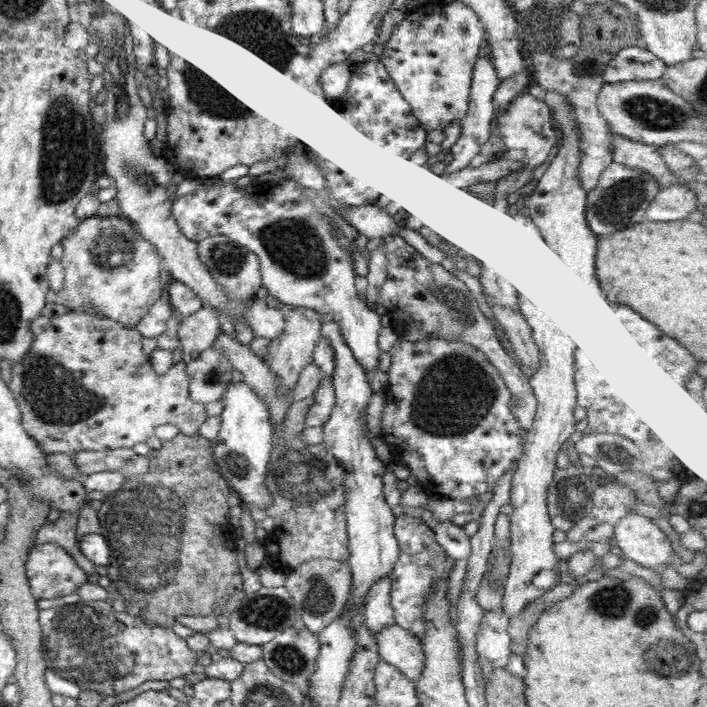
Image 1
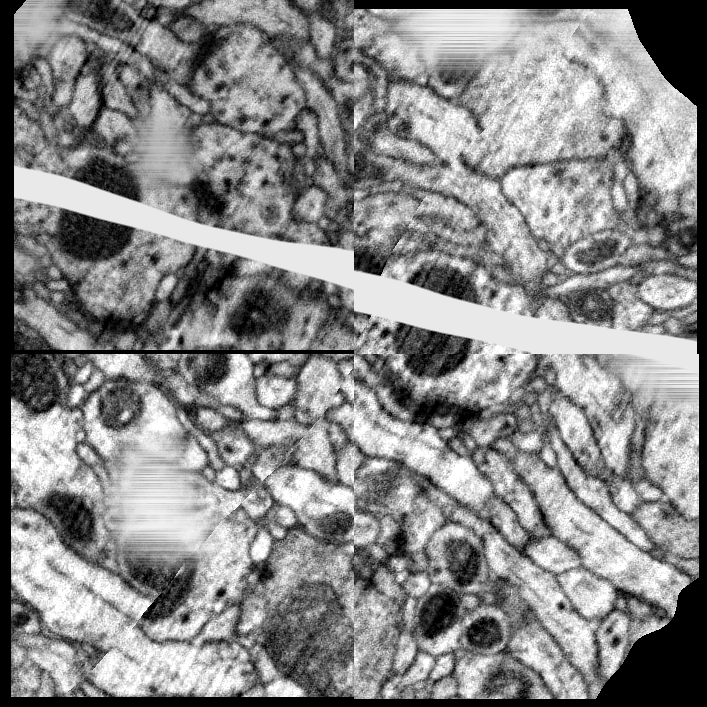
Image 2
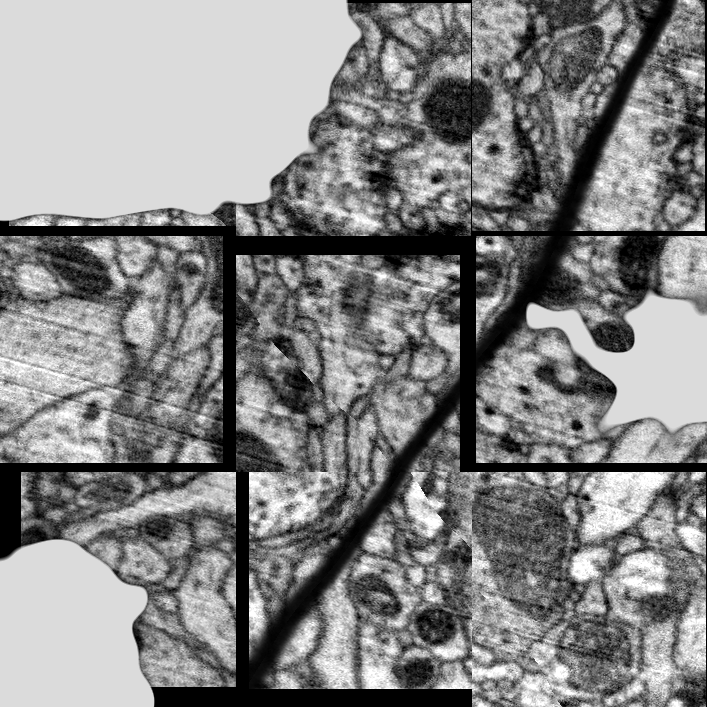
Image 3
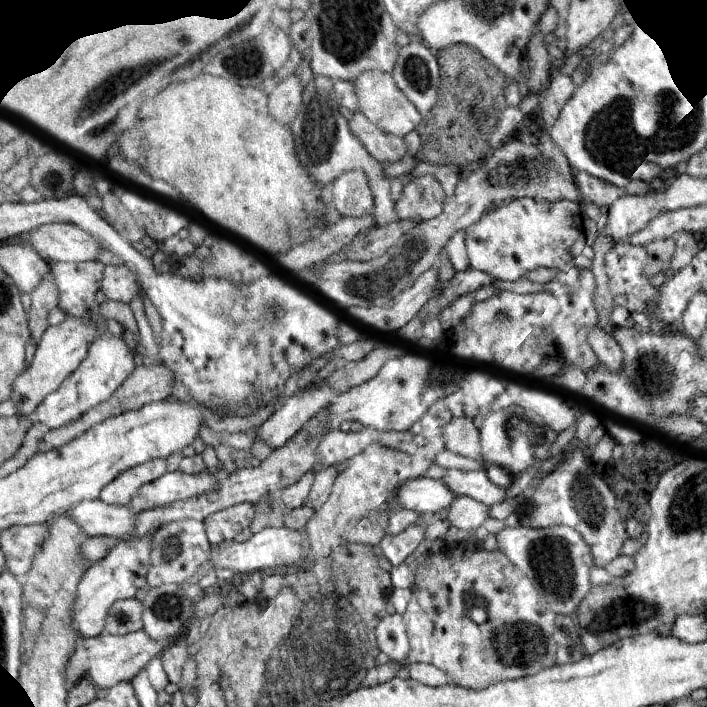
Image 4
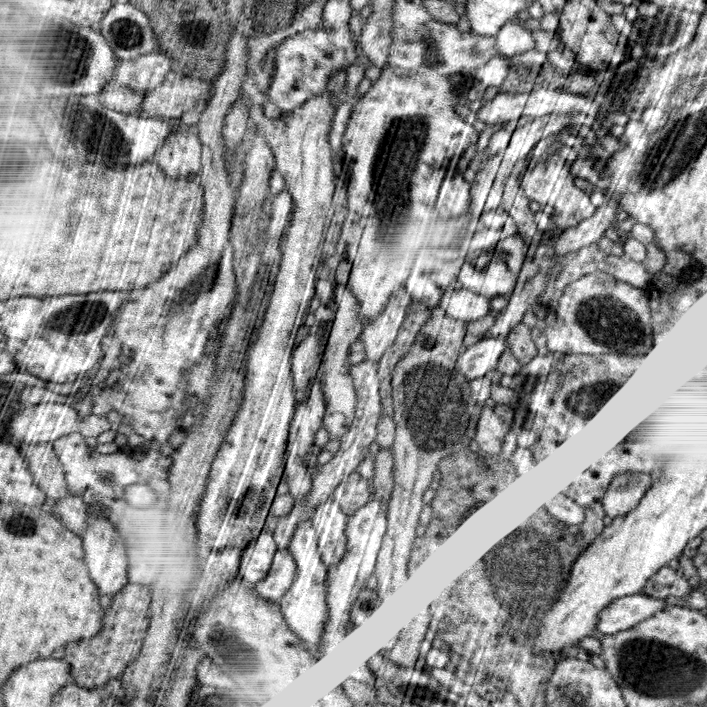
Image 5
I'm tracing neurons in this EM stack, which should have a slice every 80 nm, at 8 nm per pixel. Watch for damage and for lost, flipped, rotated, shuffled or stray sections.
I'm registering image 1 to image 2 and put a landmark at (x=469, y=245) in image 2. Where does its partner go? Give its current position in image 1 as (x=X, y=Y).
(x=518, y=368)

